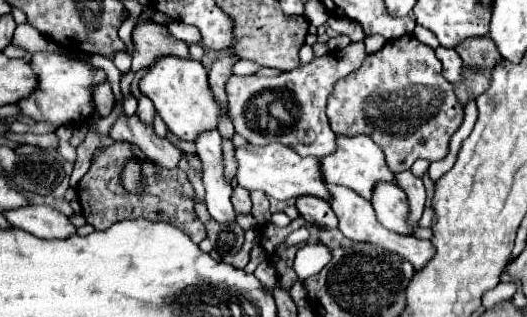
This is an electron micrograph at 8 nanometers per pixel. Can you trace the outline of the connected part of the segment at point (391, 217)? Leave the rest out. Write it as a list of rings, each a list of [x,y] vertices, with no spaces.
[[[378,184],[372,192],[372,206],[380,224],[398,234],[412,234],[414,226],[406,224],[408,200],[400,186],[396,184]]]

